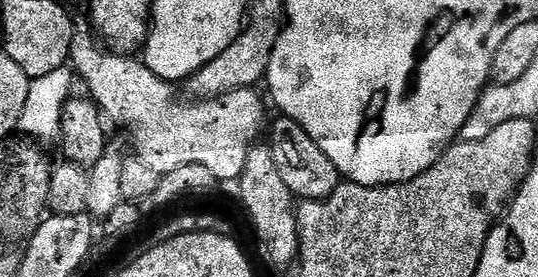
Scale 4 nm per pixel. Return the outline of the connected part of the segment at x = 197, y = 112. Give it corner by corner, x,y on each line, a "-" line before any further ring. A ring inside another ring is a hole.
83,32
76,33
75,43
71,46
70,65
78,77
79,74
83,77
88,90
86,93
100,111
107,116
112,114
131,133
131,142
135,145
133,154
141,160
141,164
153,168
153,172
160,176
174,172
176,168
185,168
185,164
201,164
204,168
209,168
209,172
213,172
213,176
217,176
220,183
234,183
239,179
245,168
245,156
249,154
252,146
260,141
259,133
262,130
264,133
265,130
263,102
259,99
258,89
234,90
219,98
182,102
181,99
175,98
174,92
171,91
174,90
172,83
158,78
138,57
110,53
92,38

